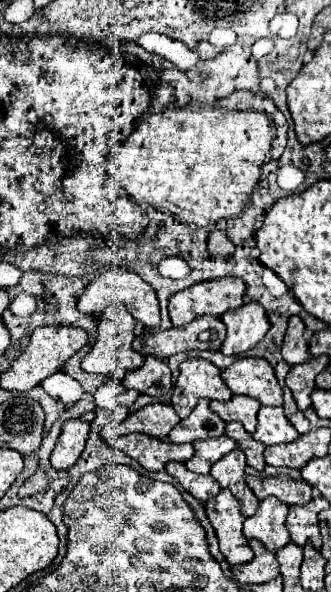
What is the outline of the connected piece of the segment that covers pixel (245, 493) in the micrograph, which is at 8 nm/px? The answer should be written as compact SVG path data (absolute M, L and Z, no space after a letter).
M236 448L228 456L222 456L216 464L212 464L210 476L220 484L220 488L228 488L240 500L240 512L244 516L252 516L260 502L256 500L256 496L252 496L252 490L244 482L244 468L246 456L240 448Z

